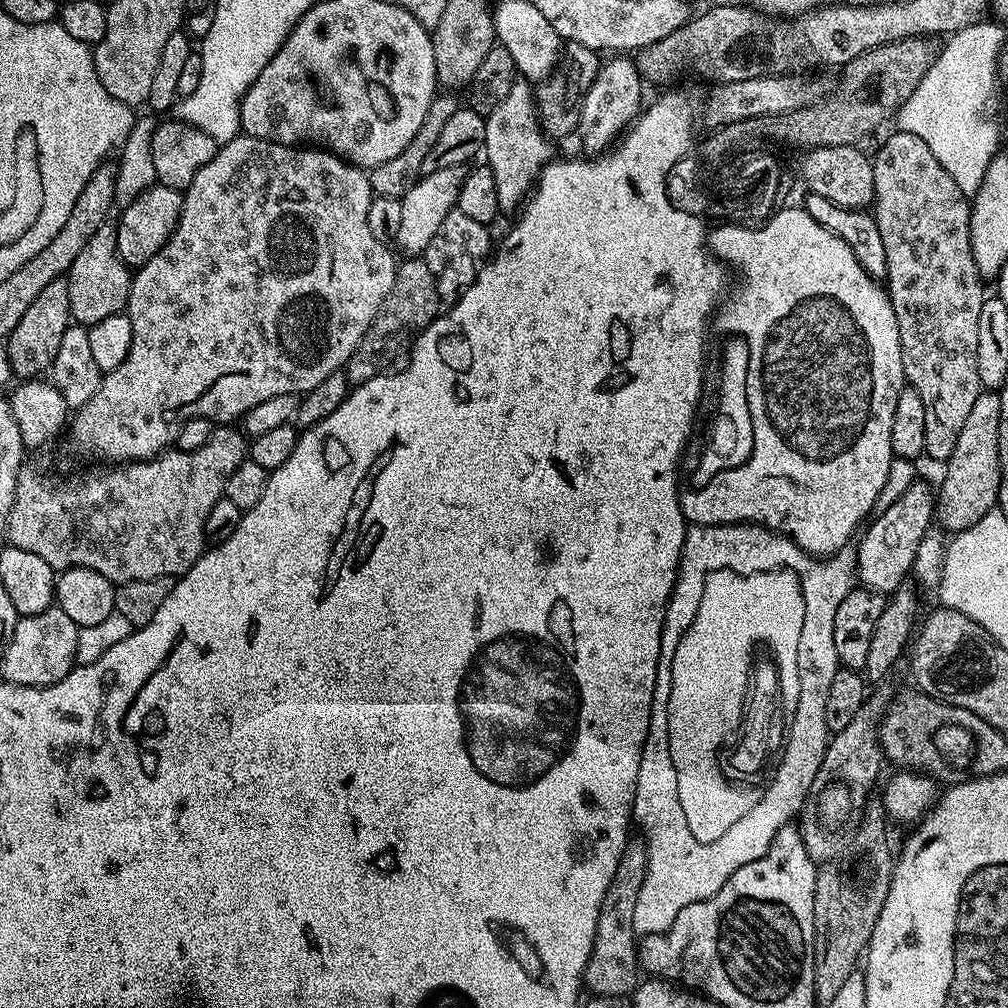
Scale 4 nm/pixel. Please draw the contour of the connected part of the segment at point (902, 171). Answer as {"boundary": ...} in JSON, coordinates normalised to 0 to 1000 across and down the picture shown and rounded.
{"boundary":[[[886,130],[886,135],[881,135],[873,143],[869,155],[864,156],[865,168],[867,169],[867,190],[869,197],[867,199],[867,213],[871,232],[875,232],[875,245],[879,247],[879,289],[885,307],[887,315],[891,319],[891,335],[895,343],[895,363],[897,364],[897,376],[915,394],[915,399],[919,406],[919,442],[917,443],[917,452],[920,455],[933,456],[939,458],[942,450],[946,450],[946,442],[950,439],[950,431],[954,427],[958,414],[961,413],[962,407],[966,403],[966,398],[974,388],[972,376],[970,375],[970,314],[974,312],[974,304],[978,297],[976,290],[977,275],[973,274],[970,264],[966,260],[966,248],[964,247],[964,233],[962,232],[962,220],[964,219],[964,203],[961,195],[956,193],[954,188],[950,188],[950,181],[938,173],[935,161],[927,157],[927,149],[911,137],[911,133],[906,131]]]}

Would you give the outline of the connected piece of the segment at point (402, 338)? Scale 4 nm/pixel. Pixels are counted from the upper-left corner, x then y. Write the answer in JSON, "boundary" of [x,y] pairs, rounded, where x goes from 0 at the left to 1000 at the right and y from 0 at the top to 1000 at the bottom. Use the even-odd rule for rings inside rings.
{"boundary":[[[420,256],[398,257],[394,261],[391,284],[387,284],[383,300],[375,308],[371,319],[367,319],[363,331],[359,331],[359,339],[355,339],[351,351],[345,357],[343,368],[346,382],[362,381],[364,377],[384,370],[390,364],[389,356],[400,347],[401,340],[403,345],[406,338],[420,329],[421,324],[433,316],[438,309],[438,299],[435,284],[431,284],[431,272],[427,272],[427,264],[423,264]]]}

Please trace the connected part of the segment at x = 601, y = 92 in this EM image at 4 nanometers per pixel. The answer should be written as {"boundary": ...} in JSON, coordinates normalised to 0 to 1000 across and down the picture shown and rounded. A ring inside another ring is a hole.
{"boundary":[[[607,54],[596,63],[589,81],[585,81],[585,89],[581,89],[575,102],[573,136],[575,135],[576,145],[583,150],[580,152],[601,151],[614,140],[620,128],[637,110],[635,94],[639,91],[638,86],[640,87],[640,84],[637,82],[636,73],[626,55]]]}

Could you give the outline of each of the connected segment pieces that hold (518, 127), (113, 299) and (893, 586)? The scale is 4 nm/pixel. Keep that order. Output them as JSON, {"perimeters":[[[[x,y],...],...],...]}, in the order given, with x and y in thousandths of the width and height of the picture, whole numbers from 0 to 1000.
{"perimeters":[[[[519,77],[506,85],[506,93],[498,97],[494,105],[482,117],[482,137],[480,138],[479,158],[490,173],[490,185],[494,185],[494,204],[497,211],[511,211],[527,191],[536,168],[549,158],[549,144],[532,116],[530,87]]],[[[106,221],[93,228],[89,240],[85,240],[77,256],[73,256],[73,264],[69,264],[65,275],[71,317],[79,323],[90,323],[101,319],[101,315],[123,310],[127,305],[127,289],[131,283],[131,275],[132,271],[127,263],[121,260],[115,247],[114,225]]],[[[905,480],[873,513],[870,511],[856,525],[857,533],[856,528],[852,533],[853,544],[848,547],[849,567],[856,582],[874,589],[884,589],[900,576],[897,574],[902,574],[911,542],[921,525],[926,523],[928,506],[926,481],[924,484],[921,480]]]]}

